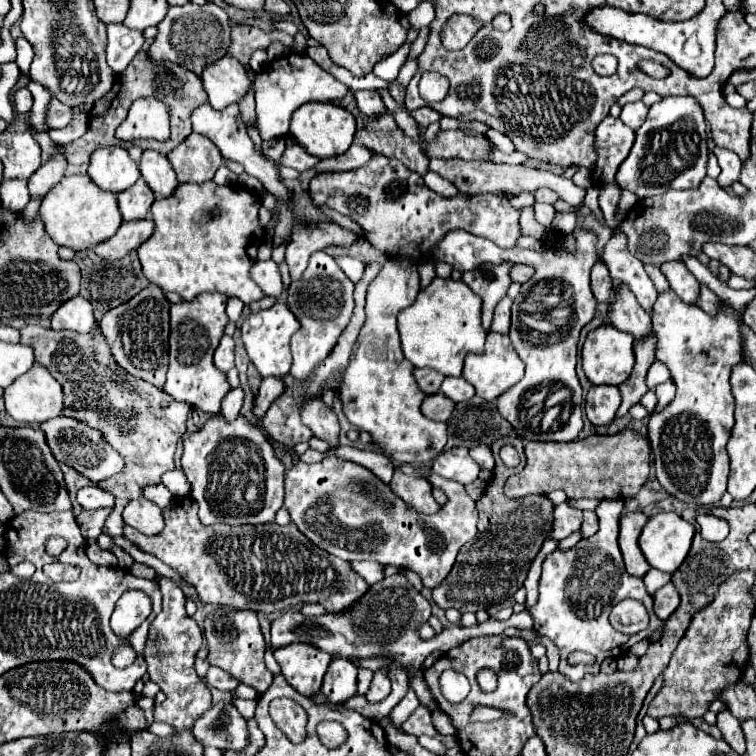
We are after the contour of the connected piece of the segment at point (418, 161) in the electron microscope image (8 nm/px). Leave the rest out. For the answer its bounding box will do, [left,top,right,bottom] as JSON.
[356,112,428,176]

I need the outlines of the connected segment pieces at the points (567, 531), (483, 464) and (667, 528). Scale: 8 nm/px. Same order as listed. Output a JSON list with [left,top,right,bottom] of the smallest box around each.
[[550,504,582,540],[470,446,494,470],[640,512,694,574]]

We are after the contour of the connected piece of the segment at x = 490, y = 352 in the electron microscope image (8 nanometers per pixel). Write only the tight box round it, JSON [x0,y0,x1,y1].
[462,332,524,400]

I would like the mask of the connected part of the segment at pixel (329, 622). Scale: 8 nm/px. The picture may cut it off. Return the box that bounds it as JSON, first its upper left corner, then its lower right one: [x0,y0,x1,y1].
[272,574,534,736]

